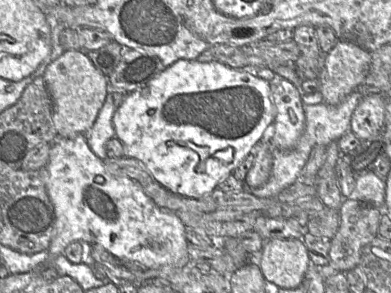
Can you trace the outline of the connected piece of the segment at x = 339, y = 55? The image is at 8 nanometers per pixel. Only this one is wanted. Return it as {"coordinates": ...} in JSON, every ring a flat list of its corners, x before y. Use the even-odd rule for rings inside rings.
{"coordinates":[[339,39,333,48,323,55,318,76,319,89,324,103,337,105,353,93,364,81,371,65,371,52,354,42]]}

